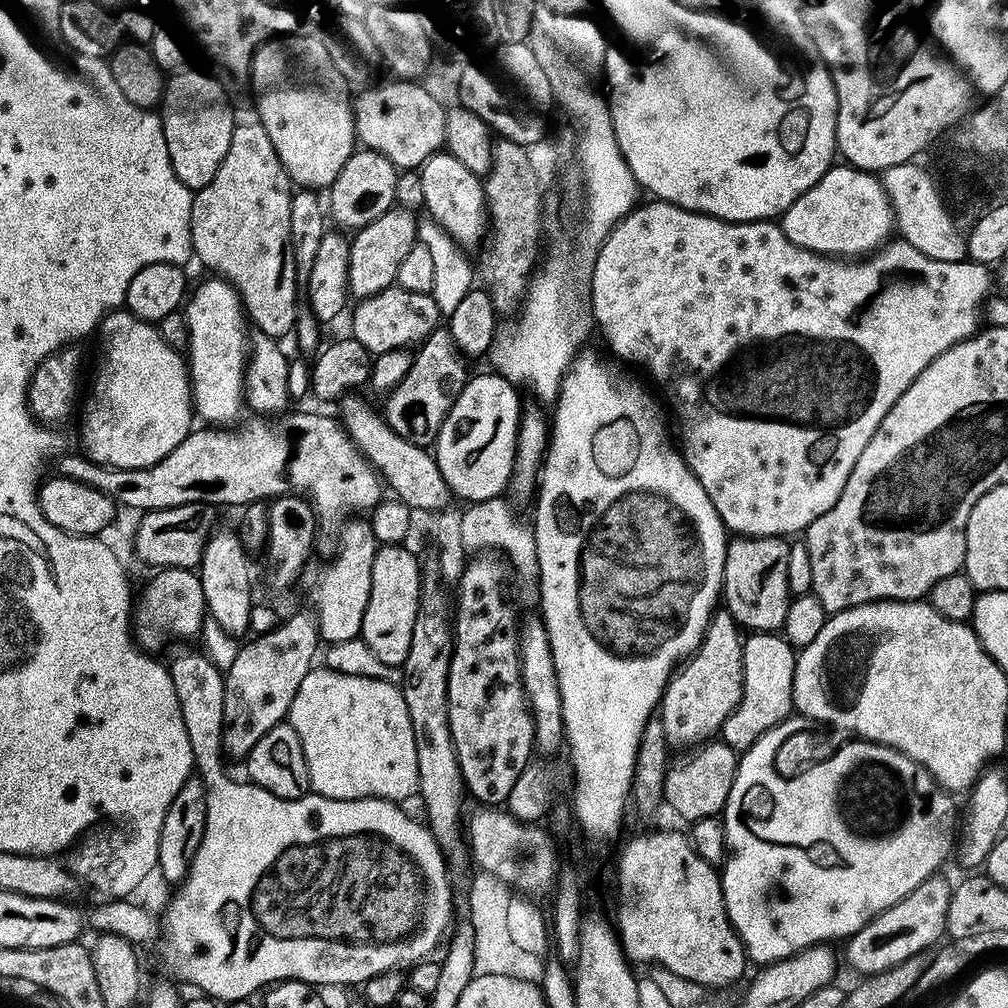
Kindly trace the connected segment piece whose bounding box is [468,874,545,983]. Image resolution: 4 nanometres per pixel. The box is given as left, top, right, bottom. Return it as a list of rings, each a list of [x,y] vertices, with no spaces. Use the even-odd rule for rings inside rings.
[[[479,874],[470,888],[468,919],[475,932],[475,964],[473,975],[504,974],[506,977],[518,978],[520,981],[541,983],[545,959],[515,946],[509,935],[507,909],[512,898],[512,890],[498,877],[491,874]]]

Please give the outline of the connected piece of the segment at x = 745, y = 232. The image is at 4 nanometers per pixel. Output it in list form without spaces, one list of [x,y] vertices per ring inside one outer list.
[[[653,199],[651,203],[641,203],[625,214],[610,230],[597,254],[590,283],[590,303],[598,332],[600,330],[605,342],[612,347],[611,355],[617,361],[625,365],[641,364],[652,375],[653,382],[664,391],[669,406],[673,408],[672,416],[680,427],[678,447],[683,458],[694,478],[698,478],[702,490],[706,490],[710,502],[714,502],[714,510],[718,510],[729,533],[781,538],[791,537],[791,532],[803,533],[814,518],[822,518],[822,514],[838,502],[842,486],[846,486],[846,478],[850,478],[850,470],[854,470],[854,462],[858,462],[862,450],[866,450],[866,442],[874,438],[882,418],[886,418],[890,406],[898,402],[910,382],[938,354],[968,336],[976,335],[982,324],[982,309],[990,296],[988,287],[994,284],[993,273],[991,276],[985,265],[973,263],[968,258],[944,262],[927,257],[901,238],[889,239],[863,258],[821,256],[819,252],[811,252],[790,242],[776,222],[719,220],[717,216],[704,216],[701,212],[691,212],[665,200]]]

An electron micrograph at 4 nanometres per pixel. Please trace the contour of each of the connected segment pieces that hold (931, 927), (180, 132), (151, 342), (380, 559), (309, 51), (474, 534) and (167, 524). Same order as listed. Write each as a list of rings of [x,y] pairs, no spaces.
[[[937,874],[922,886],[910,890],[906,898],[902,898],[894,906],[872,917],[863,928],[855,932],[847,941],[848,964],[861,977],[873,976],[887,968],[898,966],[898,962],[906,962],[919,952],[928,952],[931,944],[948,928],[948,907],[952,897],[953,885]]]
[[[192,67],[177,70],[167,77],[158,115],[178,182],[199,190],[208,185],[214,174],[218,174],[218,166],[222,166],[222,158],[226,158],[226,150],[230,150],[230,138],[236,129],[238,117],[232,113],[233,101],[219,79],[211,71],[199,72]]]
[[[109,312],[100,321],[100,357],[96,360],[96,377],[92,380],[92,393],[84,404],[84,417],[80,420],[80,444],[83,455],[105,468],[149,468],[154,466],[182,438],[193,431],[194,405],[192,382],[188,378],[185,357],[161,338],[155,323],[139,320],[133,312]]]
[[[403,543],[380,544],[374,554],[370,570],[370,598],[366,602],[359,639],[374,650],[378,662],[383,664],[403,665],[410,650],[422,587],[422,567],[416,560],[417,553],[404,548]]]
[[[293,34],[273,38],[261,46],[252,59],[250,88],[256,91],[258,123],[264,127],[288,179],[301,189],[327,190],[342,166],[352,156],[358,141],[352,116],[353,97],[348,94],[349,81],[338,70],[331,52],[316,34]]]
[[[503,497],[486,499],[471,503],[468,509],[461,511],[460,538],[465,551],[468,552],[496,552],[505,550],[505,557],[510,561],[515,570],[520,573],[520,588],[526,593],[526,598],[532,604],[539,601],[539,578],[537,560],[537,542],[531,527],[515,520],[509,501]]]
[[[183,504],[177,508],[163,508],[157,512],[146,512],[141,518],[141,524],[137,528],[134,538],[135,559],[144,564],[153,564],[153,569],[162,568],[191,568],[195,569],[200,563],[204,553],[204,544],[208,541],[210,528],[206,525],[211,522],[211,511],[206,510],[203,504]]]

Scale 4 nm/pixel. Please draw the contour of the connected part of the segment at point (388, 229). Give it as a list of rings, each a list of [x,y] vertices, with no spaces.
[[[393,206],[389,212],[382,214],[382,218],[374,218],[374,222],[370,222],[365,228],[359,229],[351,237],[348,245],[348,290],[353,297],[373,296],[382,290],[393,287],[396,284],[398,266],[406,258],[406,254],[410,254],[410,250],[417,244],[418,223],[416,224],[416,216],[400,207]]]

